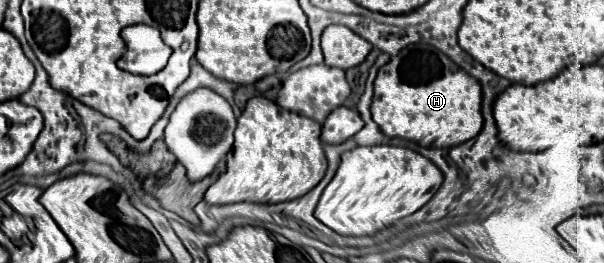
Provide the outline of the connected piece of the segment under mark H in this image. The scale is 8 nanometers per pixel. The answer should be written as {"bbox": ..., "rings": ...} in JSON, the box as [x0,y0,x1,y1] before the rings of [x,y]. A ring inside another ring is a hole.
{"bbox":[372,46,482,148],"rings":[[[410,46],[400,54],[390,58],[376,76],[374,82],[374,100],[372,100],[372,118],[382,130],[382,134],[390,138],[404,138],[416,142],[418,146],[432,148],[452,148],[470,138],[474,138],[482,130],[482,114],[480,114],[482,90],[476,78],[468,76],[458,64],[454,64],[448,56],[444,56],[438,48],[432,46]]]}

